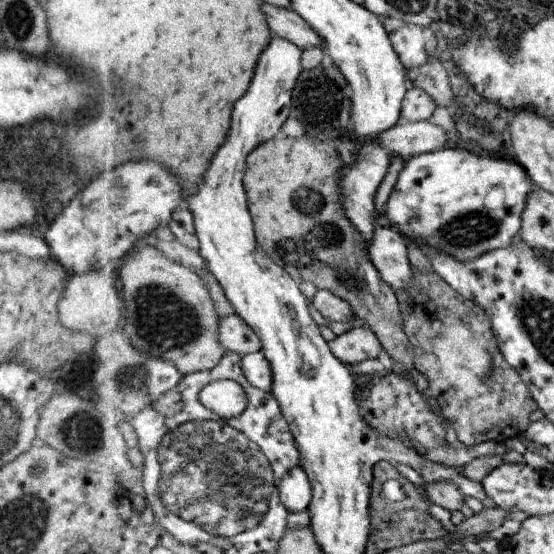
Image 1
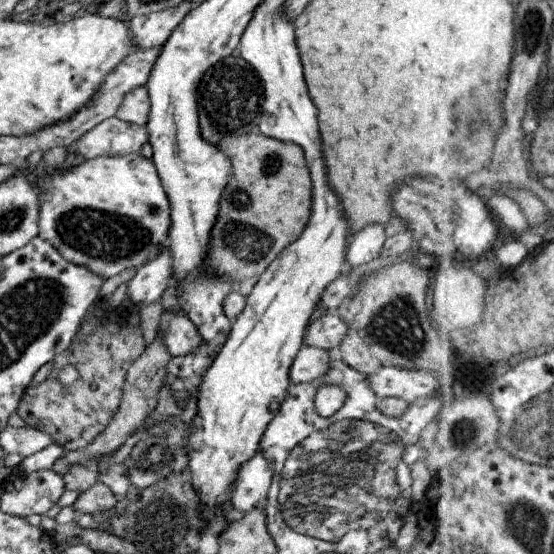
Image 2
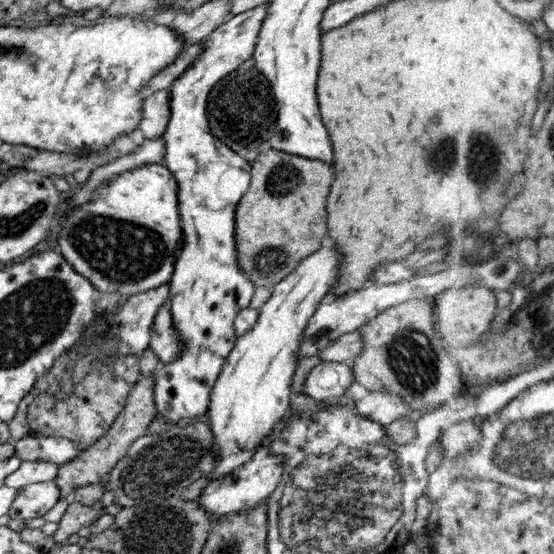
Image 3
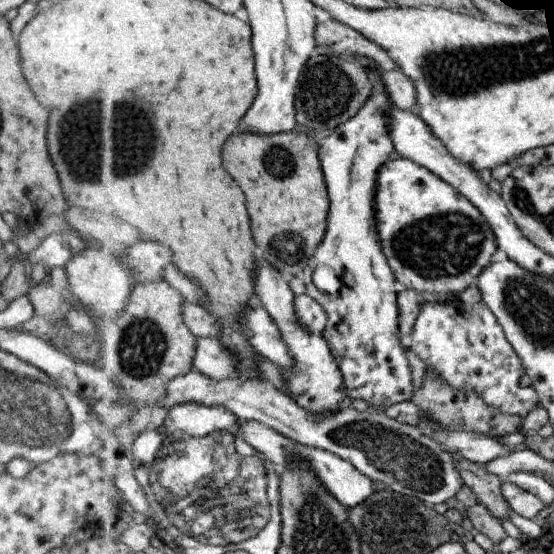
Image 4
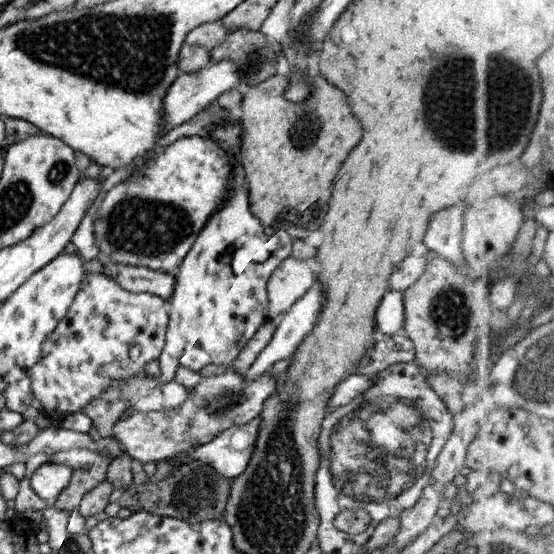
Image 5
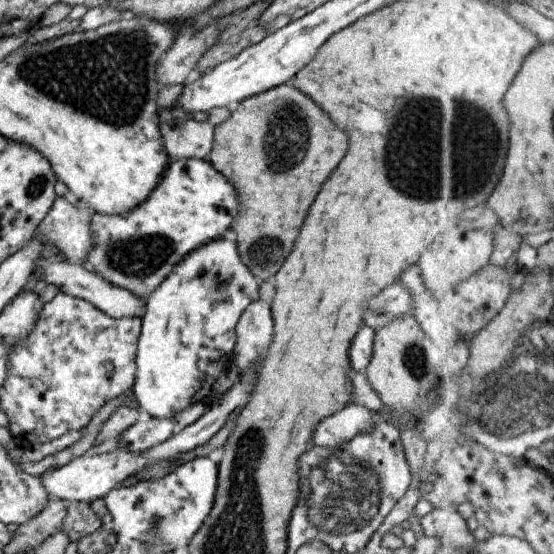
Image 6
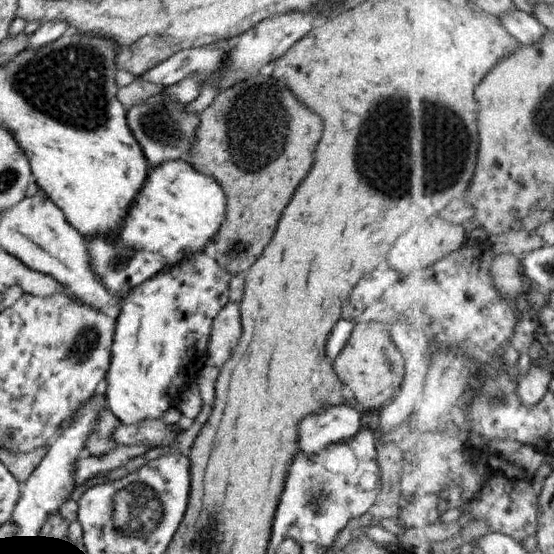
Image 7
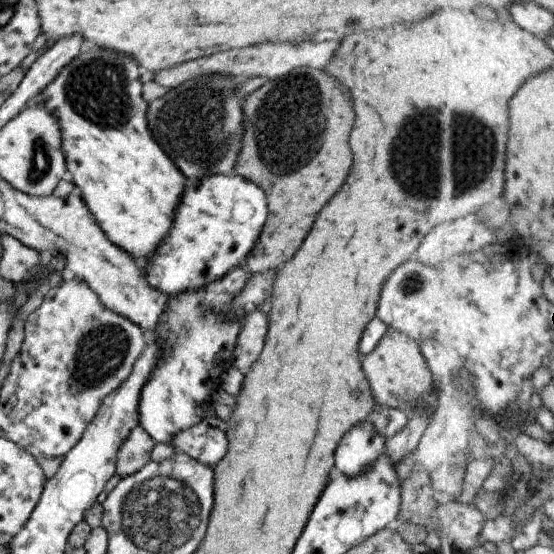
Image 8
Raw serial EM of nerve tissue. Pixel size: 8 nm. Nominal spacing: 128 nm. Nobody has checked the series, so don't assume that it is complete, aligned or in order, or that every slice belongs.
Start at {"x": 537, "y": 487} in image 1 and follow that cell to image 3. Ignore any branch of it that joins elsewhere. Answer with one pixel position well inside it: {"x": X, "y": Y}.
{"x": 31, "y": 502}

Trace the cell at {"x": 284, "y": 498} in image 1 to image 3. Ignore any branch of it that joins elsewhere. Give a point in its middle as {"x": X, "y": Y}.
{"x": 247, "y": 487}

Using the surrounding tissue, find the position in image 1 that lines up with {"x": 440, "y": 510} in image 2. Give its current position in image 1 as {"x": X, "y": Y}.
{"x": 113, "y": 510}

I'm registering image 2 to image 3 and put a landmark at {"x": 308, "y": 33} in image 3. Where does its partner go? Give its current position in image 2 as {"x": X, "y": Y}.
{"x": 288, "y": 17}

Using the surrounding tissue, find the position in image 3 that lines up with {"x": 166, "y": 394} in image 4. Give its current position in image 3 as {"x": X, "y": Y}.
{"x": 391, "y": 414}

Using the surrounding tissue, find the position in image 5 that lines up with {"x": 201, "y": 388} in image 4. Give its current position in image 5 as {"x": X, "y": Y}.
{"x": 388, "y": 348}

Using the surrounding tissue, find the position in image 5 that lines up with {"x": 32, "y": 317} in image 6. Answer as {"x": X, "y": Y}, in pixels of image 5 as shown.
{"x": 56, "y": 296}

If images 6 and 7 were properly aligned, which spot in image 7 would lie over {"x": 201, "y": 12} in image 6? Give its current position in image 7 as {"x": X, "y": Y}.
{"x": 169, "y": 11}

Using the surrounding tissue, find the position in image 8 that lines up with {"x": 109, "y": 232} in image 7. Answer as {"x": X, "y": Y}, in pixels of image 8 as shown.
{"x": 138, "y": 232}

